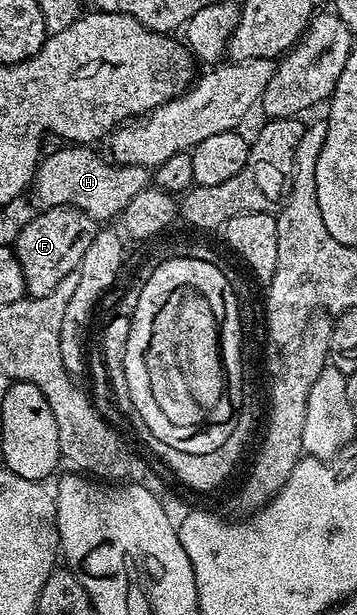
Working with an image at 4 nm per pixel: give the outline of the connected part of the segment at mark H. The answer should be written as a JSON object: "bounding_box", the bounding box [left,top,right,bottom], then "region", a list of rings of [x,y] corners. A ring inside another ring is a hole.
{"bounding_box":[31,146,150,222],"region":[[[89,146],[61,147],[65,148],[55,149],[50,156],[49,153],[42,155],[31,185],[36,203],[45,208],[77,208],[94,220],[104,222],[112,216],[113,219],[120,217],[127,202],[150,183],[150,169],[140,168],[137,164],[118,164],[104,155],[101,157]]]}

